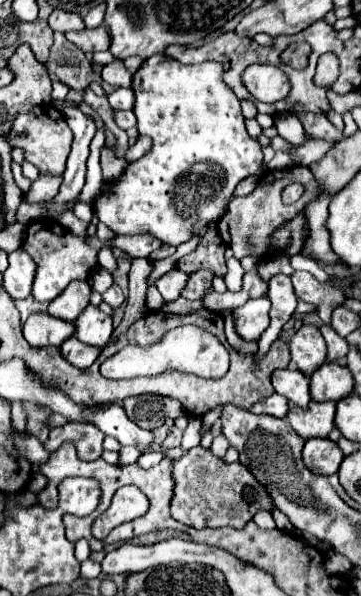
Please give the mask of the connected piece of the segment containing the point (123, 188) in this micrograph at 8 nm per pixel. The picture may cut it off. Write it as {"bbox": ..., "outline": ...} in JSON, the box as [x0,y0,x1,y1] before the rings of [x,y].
{"bbox":[93,55,261,245],"outline":[[[153,55],[143,61],[141,69],[133,75],[135,107],[139,133],[153,139],[151,151],[135,163],[129,163],[123,177],[115,181],[107,193],[97,197],[93,203],[94,213],[99,221],[107,225],[117,235],[137,235],[151,233],[167,245],[179,245],[189,241],[197,229],[203,231],[205,225],[225,213],[227,201],[233,195],[235,185],[249,177],[261,175],[261,145],[249,137],[245,129],[245,117],[239,107],[239,99],[231,87],[223,81],[223,65],[219,61],[205,61],[199,65],[183,65],[167,55]]]}

